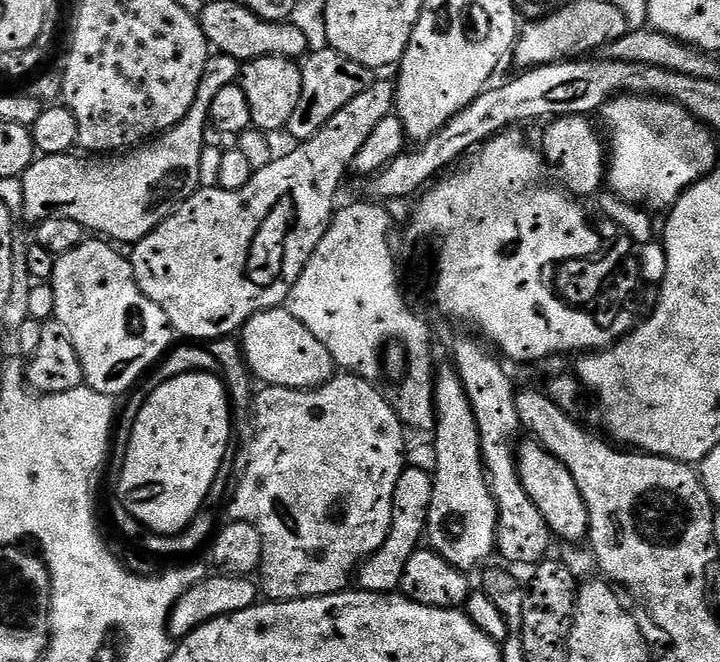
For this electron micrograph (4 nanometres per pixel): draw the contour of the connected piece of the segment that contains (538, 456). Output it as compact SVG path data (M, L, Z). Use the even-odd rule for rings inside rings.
M525 439L517 447L516 465L518 466L518 478L530 494L530 502L538 506L542 518L546 518L546 526L552 531L553 537L560 536L564 542L580 542L587 537L589 526L589 512L586 510L585 499L578 489L578 482L574 482L574 474L554 458L537 440Z

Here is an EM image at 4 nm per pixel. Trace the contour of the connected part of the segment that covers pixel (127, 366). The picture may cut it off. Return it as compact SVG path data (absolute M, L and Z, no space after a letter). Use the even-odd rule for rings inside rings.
M85 239L74 250L56 257L54 274L50 281L56 307L54 318L62 322L62 326L66 326L70 342L74 342L74 350L78 350L78 358L84 371L84 384L98 394L113 398L123 397L174 344L172 323L166 318L166 310L150 302L146 294L142 294L134 278L131 259L119 251L123 252L103 239Z

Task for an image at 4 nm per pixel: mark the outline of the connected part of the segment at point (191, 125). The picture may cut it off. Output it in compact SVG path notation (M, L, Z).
M209 55L190 114L186 114L178 126L161 132L143 146L103 158L65 154L41 155L33 160L20 180L23 219L35 226L46 218L71 218L89 233L99 234L120 246L131 246L146 238L146 234L153 232L167 216L200 191L202 154L206 147L204 135L210 132L212 103L222 86L239 81L241 67L241 61L229 56Z

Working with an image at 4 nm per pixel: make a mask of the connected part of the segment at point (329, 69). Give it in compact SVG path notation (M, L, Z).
M321 46L317 52L309 51L303 57L300 73L302 98L298 98L298 106L286 129L287 135L292 135L296 142L309 140L318 134L320 128L326 126L326 122L330 122L330 118L334 118L334 114L346 106L346 102L358 98L358 94L366 91L374 79L373 69L362 66L362 62L354 62L327 46Z

